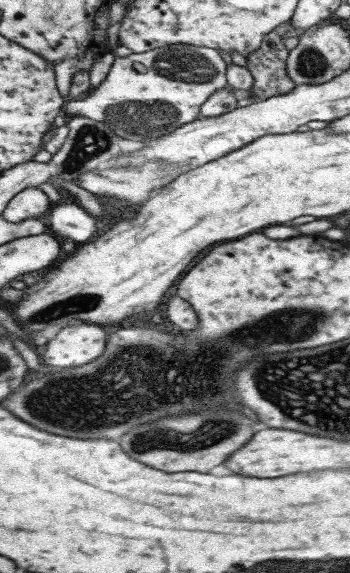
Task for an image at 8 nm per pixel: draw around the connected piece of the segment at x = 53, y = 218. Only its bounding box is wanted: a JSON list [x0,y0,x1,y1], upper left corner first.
[47,203,100,245]

